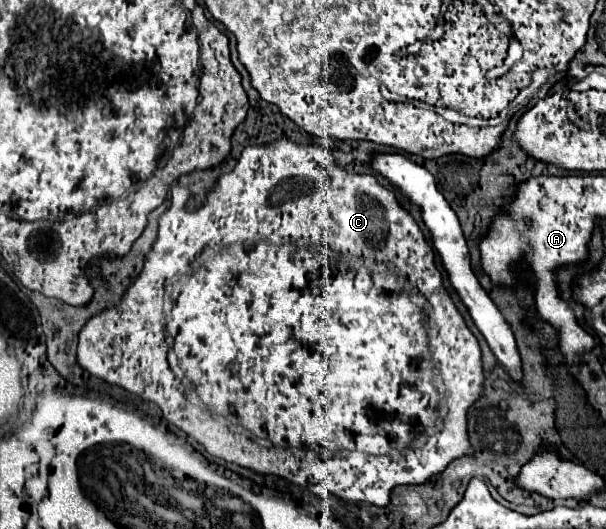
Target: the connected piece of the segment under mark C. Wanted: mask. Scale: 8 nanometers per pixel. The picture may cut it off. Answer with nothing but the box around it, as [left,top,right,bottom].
[77,138,483,506]

